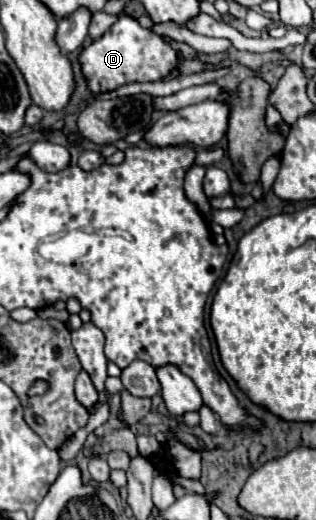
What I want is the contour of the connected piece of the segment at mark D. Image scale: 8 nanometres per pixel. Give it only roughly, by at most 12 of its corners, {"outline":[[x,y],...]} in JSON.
{"outline":[[123,16],[77,60],[91,92],[175,68],[163,36]]}

